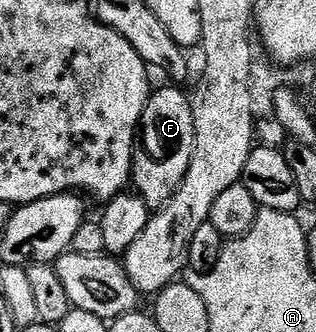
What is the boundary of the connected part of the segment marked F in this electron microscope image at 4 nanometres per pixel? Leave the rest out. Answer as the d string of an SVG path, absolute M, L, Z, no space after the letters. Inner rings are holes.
M160 87L148 96L148 104L140 118L140 129L136 137L136 150L132 152L132 183L135 194L141 195L150 209L159 209L174 197L190 169L190 161L196 152L194 137L194 113L189 92L176 87Z

